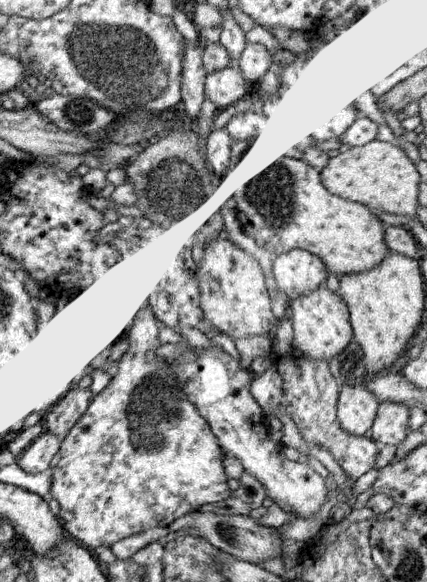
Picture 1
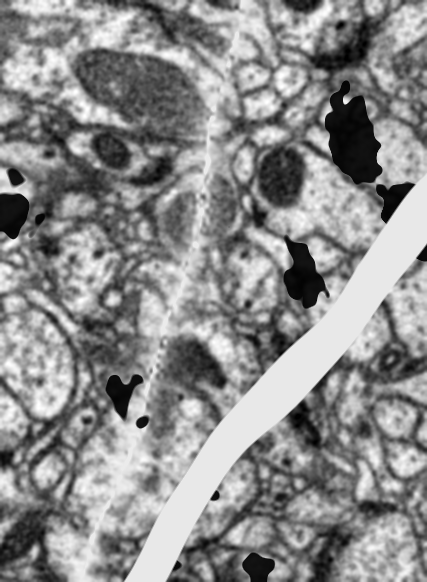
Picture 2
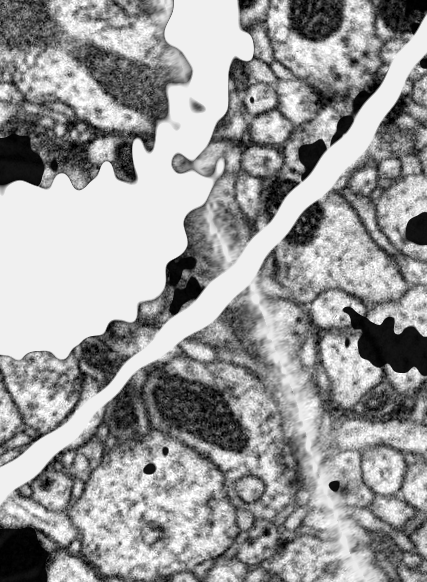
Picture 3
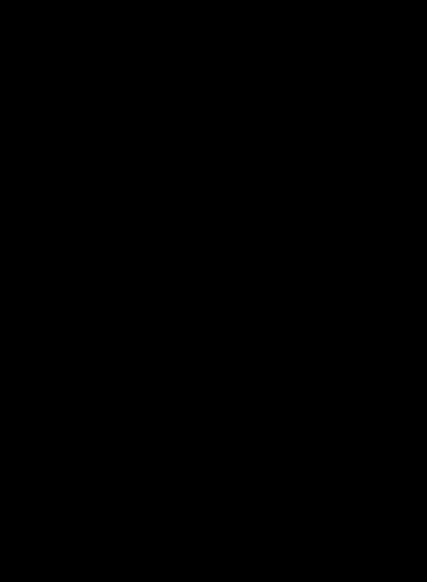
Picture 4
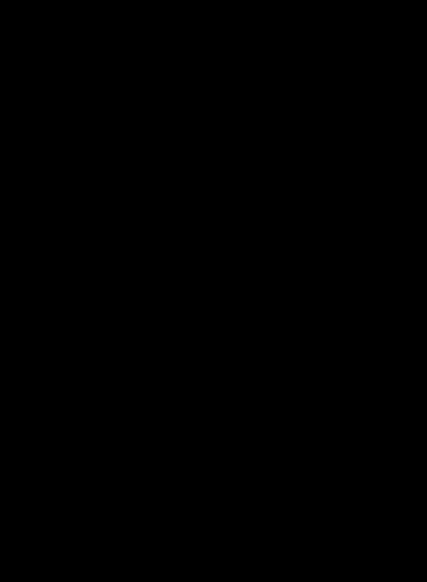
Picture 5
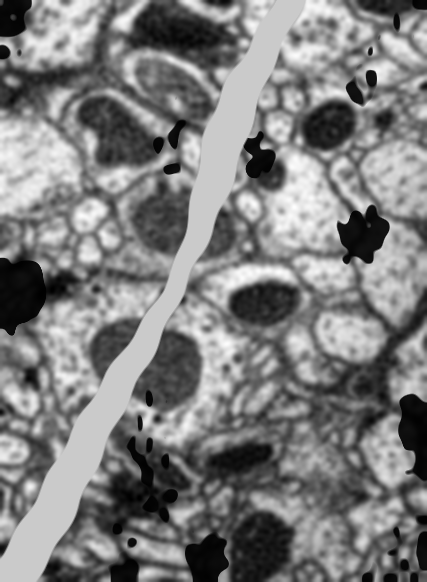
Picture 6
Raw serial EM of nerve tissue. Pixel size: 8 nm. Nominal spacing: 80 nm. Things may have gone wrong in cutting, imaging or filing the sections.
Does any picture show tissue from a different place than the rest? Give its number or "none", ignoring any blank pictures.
none

